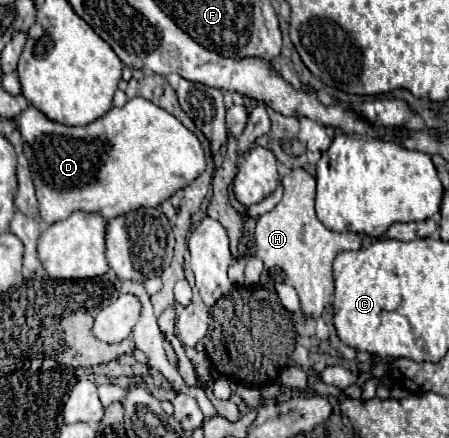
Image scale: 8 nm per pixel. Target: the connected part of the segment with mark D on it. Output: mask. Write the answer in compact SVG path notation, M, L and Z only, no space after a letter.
M144 97L130 99L122 109L112 107L104 117L84 127L54 123L30 105L20 113L20 119L16 117L16 125L32 167L44 225L66 219L78 209L114 219L140 207L158 207L206 169L200 139L174 115Z

